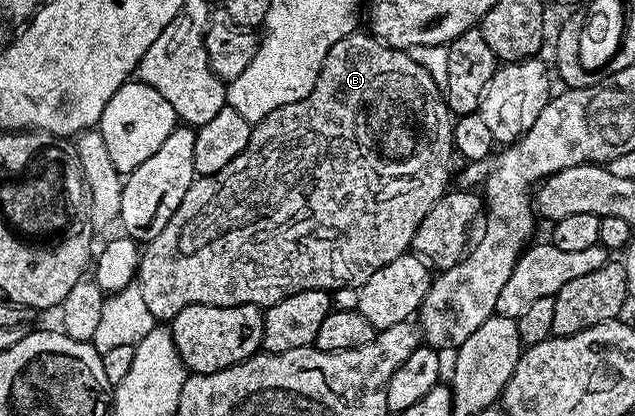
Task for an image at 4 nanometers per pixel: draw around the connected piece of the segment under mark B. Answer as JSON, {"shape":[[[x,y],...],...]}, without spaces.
{"shape":[[[355,30],[350,36],[340,38],[324,58],[316,86],[300,102],[292,102],[272,110],[259,124],[253,125],[248,138],[248,146],[224,170],[211,176],[198,176],[188,186],[184,202],[176,206],[176,214],[168,218],[168,226],[160,230],[155,240],[149,241],[141,249],[136,283],[148,310],[152,310],[155,321],[169,322],[184,306],[211,304],[221,308],[235,308],[241,304],[269,306],[288,298],[297,292],[307,292],[313,288],[333,290],[339,286],[360,286],[380,266],[388,266],[396,258],[407,255],[413,245],[414,235],[420,222],[432,210],[432,206],[448,190],[450,180],[450,156],[454,150],[454,122],[443,89],[438,88],[428,70],[414,62],[406,50],[384,44],[377,36],[366,30]]]}

